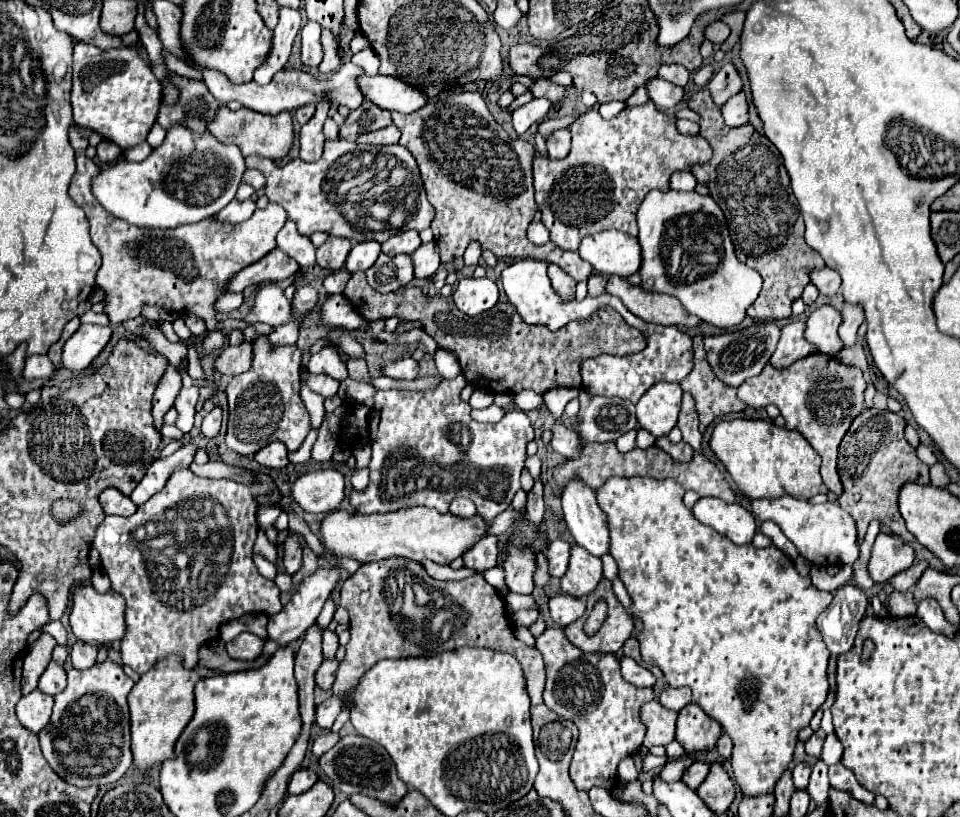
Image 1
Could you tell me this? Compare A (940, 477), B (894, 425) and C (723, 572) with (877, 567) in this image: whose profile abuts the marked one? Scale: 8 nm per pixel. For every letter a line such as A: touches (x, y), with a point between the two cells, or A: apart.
A: apart
B: touches (901, 538)
C: apart

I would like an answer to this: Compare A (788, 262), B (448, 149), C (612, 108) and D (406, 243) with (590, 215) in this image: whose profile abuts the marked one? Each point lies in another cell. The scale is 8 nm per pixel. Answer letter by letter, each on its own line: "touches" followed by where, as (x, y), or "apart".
A: touches (711, 149)
B: touches (532, 182)
C: touches (612, 117)
D: apart

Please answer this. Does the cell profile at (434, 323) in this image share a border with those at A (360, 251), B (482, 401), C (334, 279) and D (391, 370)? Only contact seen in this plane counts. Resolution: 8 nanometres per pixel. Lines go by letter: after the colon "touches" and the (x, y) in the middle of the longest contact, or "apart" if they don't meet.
A: touches (358, 271)
B: touches (485, 391)
C: touches (346, 283)
D: apart

